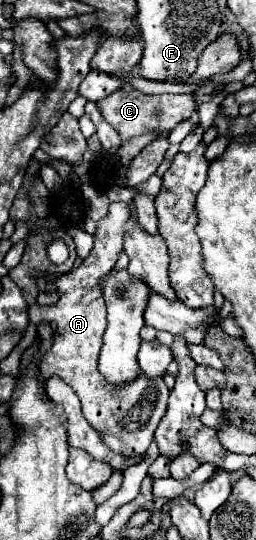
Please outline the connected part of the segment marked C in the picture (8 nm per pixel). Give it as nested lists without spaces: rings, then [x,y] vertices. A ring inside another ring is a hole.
[[[117,89],[111,95],[97,101],[97,107],[105,117],[105,121],[117,129],[121,141],[127,141],[147,131],[159,131],[159,137],[167,137],[169,131],[173,131],[181,121],[187,121],[191,117],[191,113],[197,109],[197,103],[193,95],[145,95],[137,89],[133,91]]]

